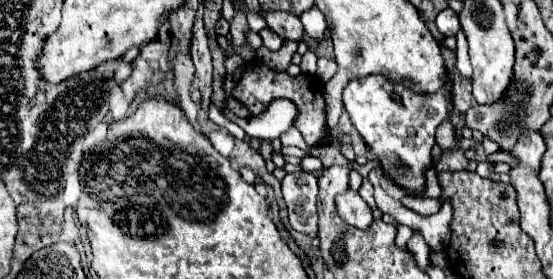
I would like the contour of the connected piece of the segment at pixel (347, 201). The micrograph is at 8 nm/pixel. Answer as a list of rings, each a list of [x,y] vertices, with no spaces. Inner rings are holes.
[[[346,191],[336,195],[336,209],[338,215],[352,227],[366,229],[372,223],[372,211],[366,201],[356,191]]]

